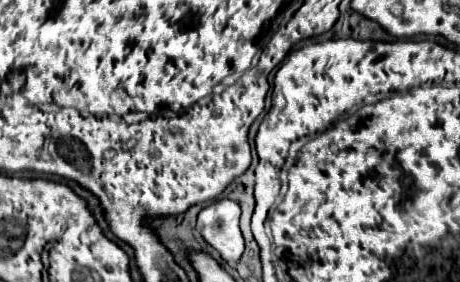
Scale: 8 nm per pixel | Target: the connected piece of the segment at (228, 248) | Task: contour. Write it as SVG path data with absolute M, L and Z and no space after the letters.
M229 198L215 200L215 204L201 210L197 218L197 230L201 230L203 238L221 254L229 264L239 262L245 242L239 230L241 208L237 202Z

